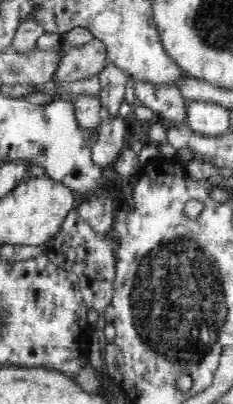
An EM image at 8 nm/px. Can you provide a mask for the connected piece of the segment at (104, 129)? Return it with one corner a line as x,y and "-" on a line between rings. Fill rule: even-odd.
121,116
112,121
102,121
95,143
90,146
91,159
97,167
103,169
120,156
124,150
126,131
127,126

